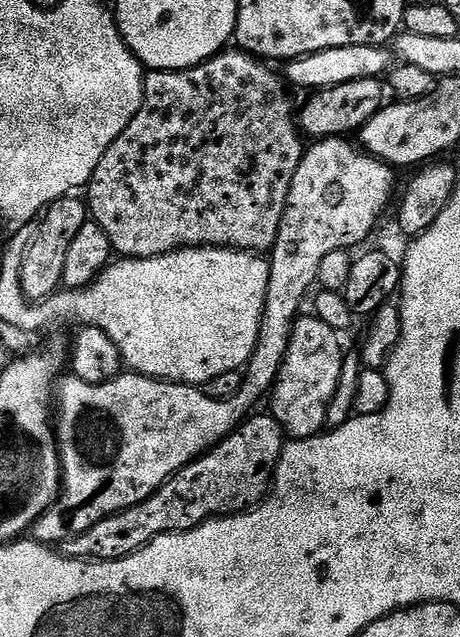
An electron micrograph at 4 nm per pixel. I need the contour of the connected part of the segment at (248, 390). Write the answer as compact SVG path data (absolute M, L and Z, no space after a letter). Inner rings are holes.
M344 137L313 140L305 148L304 157L298 163L298 171L294 171L294 183L290 183L290 195L286 199L278 239L270 250L270 279L260 324L260 338L256 341L252 358L248 360L244 382L238 395L225 401L212 401L203 388L185 385L183 381L144 377L131 371L121 372L113 381L101 385L91 385L71 375L65 376L59 382L60 418L57 421L55 418L54 421L54 444L60 455L62 484L56 502L37 518L36 524L30 530L31 536L41 545L51 546L56 543L52 541L66 542L94 527L94 523L142 503L150 494L168 484L176 473L191 465L196 458L203 457L225 437L229 437L240 426L241 421L255 410L252 408L263 397L265 400L271 394L276 376L280 374L280 368L286 359L292 328L296 326L302 313L300 304L303 303L308 288L317 284L318 263L322 263L322 259L326 259L330 251L352 251L355 250L355 245L362 244L371 235L372 228L379 223L380 216L391 203L392 192L396 189L393 166L365 153L353 142L352 146L348 141L351 140ZM111 457L112 465L100 465Z

